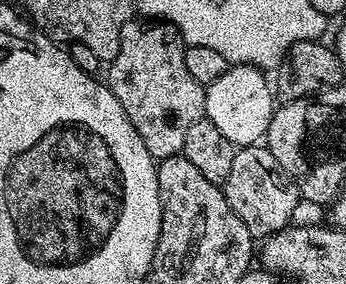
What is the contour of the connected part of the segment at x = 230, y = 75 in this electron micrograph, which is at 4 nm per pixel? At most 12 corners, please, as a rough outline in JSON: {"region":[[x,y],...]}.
{"region":[[230,65],[204,116],[235,147],[263,140],[276,108],[267,74]]}

